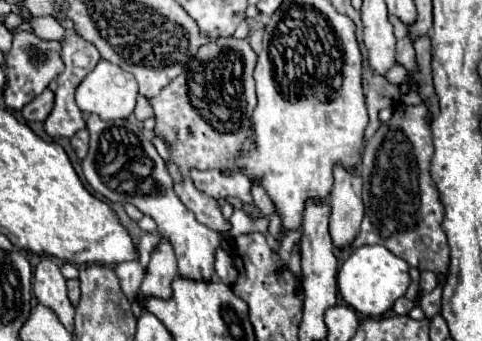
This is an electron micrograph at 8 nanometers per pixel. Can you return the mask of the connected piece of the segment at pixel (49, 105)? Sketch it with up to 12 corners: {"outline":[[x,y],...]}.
{"outline":[[45,89],[21,109],[27,121],[45,121],[53,109],[53,93]]}

